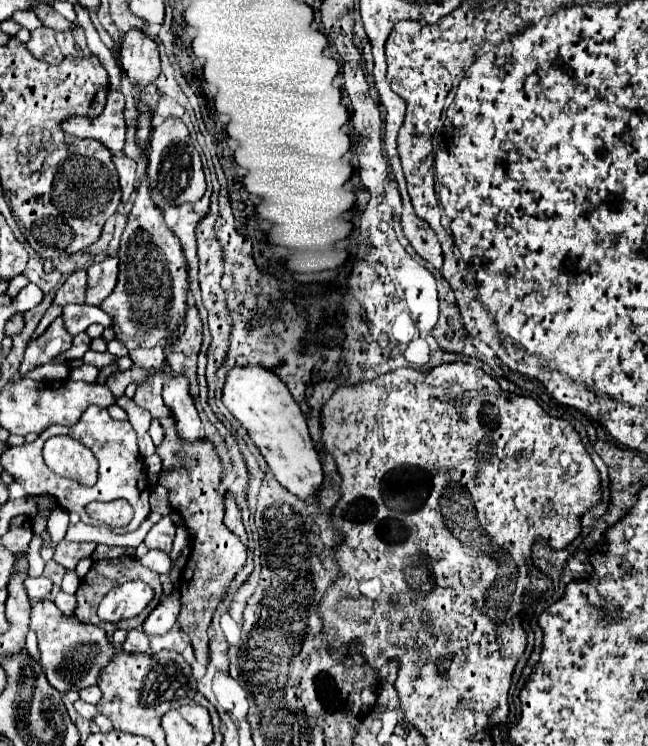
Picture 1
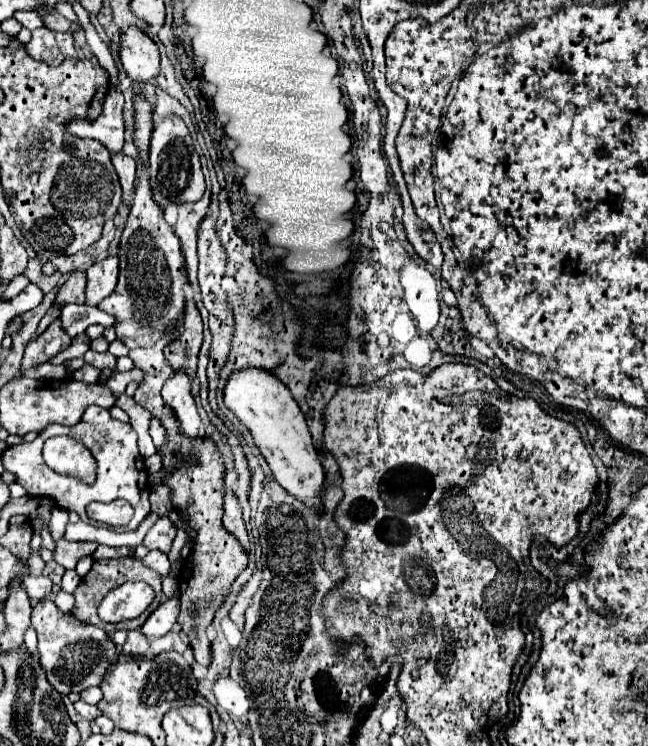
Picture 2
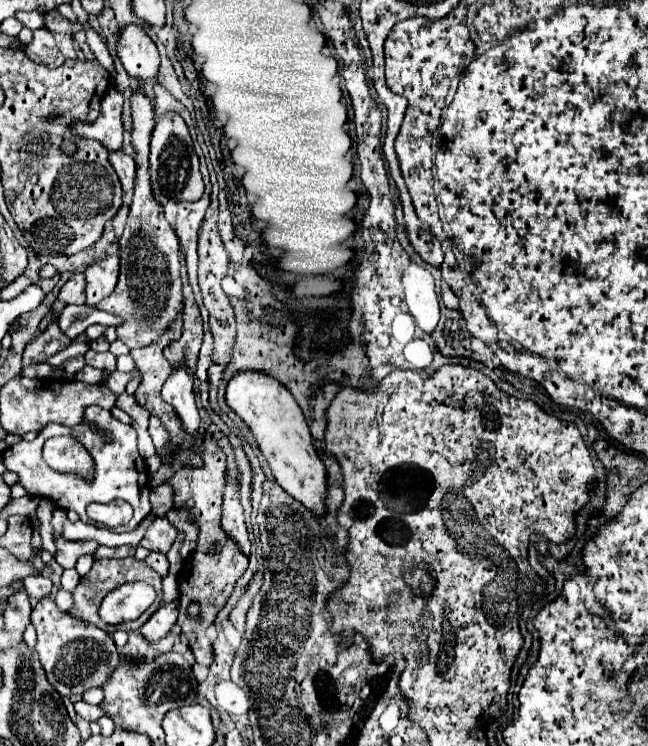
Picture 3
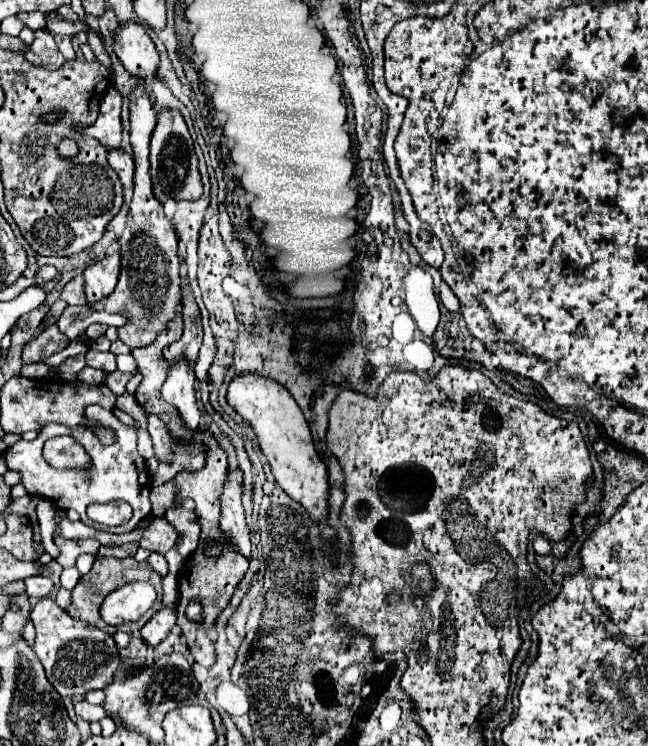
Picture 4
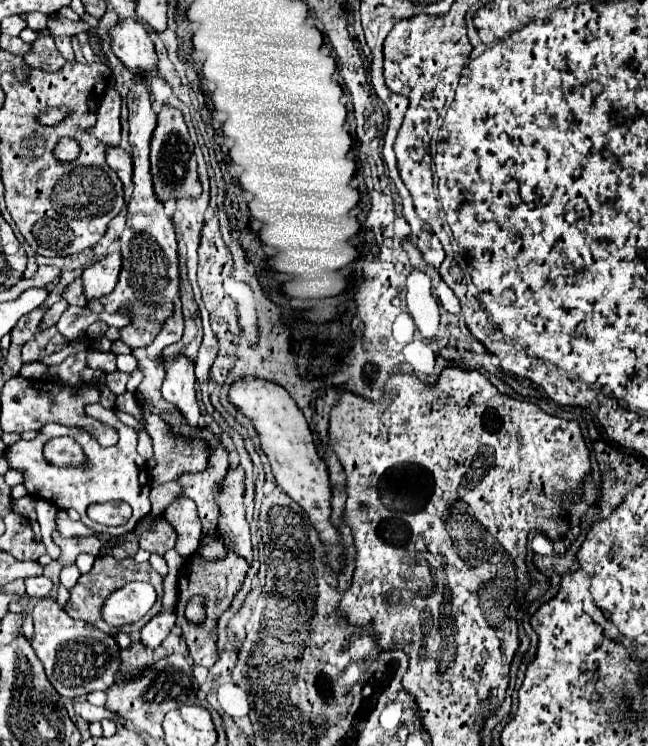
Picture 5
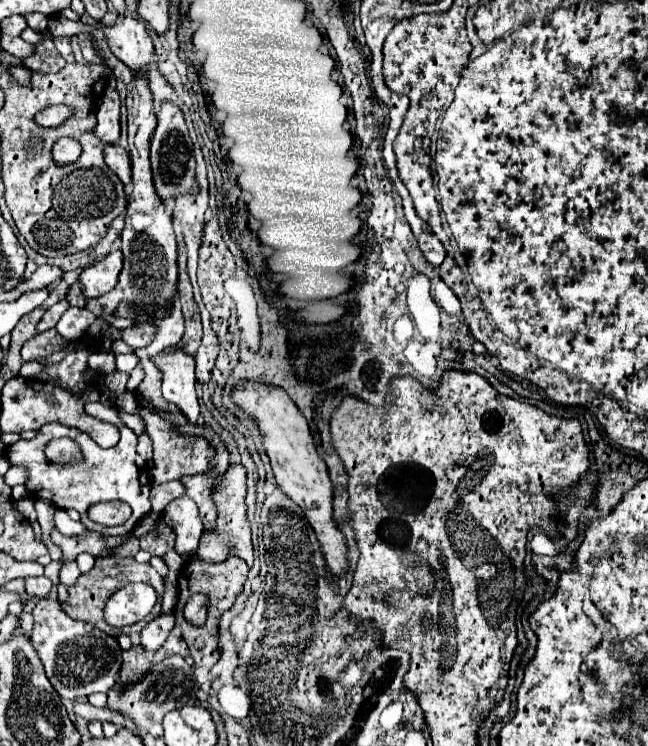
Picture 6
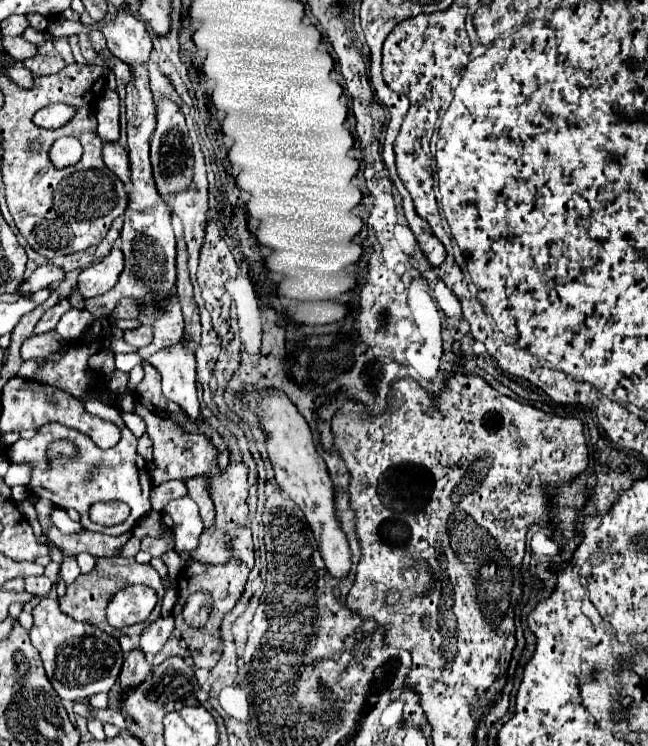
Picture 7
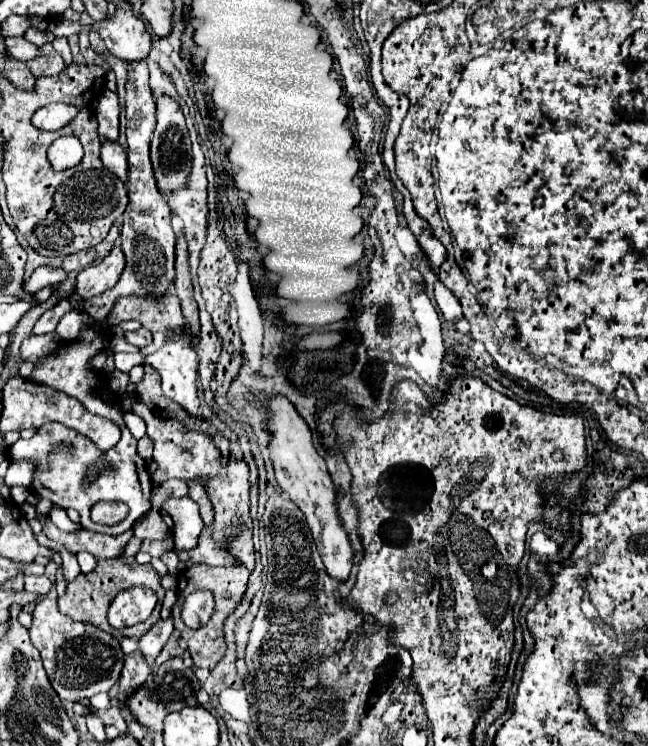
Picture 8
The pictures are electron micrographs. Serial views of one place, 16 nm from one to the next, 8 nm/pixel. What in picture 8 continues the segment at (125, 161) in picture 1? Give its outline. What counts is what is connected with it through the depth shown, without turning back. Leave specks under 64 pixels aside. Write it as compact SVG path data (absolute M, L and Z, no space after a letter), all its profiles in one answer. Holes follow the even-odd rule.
M102 142L102 162L112 170L124 184L128 184L128 156L118 142Z

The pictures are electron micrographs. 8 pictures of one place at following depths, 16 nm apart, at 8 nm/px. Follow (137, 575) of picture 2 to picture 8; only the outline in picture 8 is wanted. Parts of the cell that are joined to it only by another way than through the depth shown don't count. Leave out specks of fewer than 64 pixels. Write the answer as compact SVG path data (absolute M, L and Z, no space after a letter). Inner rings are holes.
M120 556L120 558L98 560L98 566L94 568L94 572L90 572L90 574L80 574L74 582L70 582L70 588L66 588L66 594L58 598L58 608L60 608L62 614L66 614L66 616L70 616L72 620L78 620L78 622L90 622L90 624L94 624L94 622L101 621L101 623L96 623L97 625L95 626L100 629L102 628L104 632L108 632L111 627L104 615L112 602L112 598L114 598L120 590L124 590L124 588L128 588L128 586L136 586L136 584L142 584L142 586L152 588L152 590L156 592L156 596L158 596L158 606L154 608L152 616L150 616L146 622L136 624L136 626L128 626L128 628L122 628L122 630L116 630L116 636L142 636L142 632L148 630L148 628L154 624L154 620L160 618L160 602L162 602L162 598L164 598L164 588L162 588L162 584L160 584L158 572L156 572L150 564L138 564L134 558L124 558L124 556Z

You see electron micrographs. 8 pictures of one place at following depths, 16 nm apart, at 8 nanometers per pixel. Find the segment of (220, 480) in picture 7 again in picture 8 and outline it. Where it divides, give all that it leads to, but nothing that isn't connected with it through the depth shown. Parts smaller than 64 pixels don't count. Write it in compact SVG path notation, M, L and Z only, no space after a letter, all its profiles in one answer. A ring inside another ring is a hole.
M134 396L134 412L144 418L148 426L148 436L154 442L154 462L158 464L156 472L152 474L152 480L156 484L166 482L170 478L202 478L206 482L208 496L214 504L214 524L204 528L198 546L190 552L178 552L180 556L180 568L188 568L192 564L212 564L212 566L226 566L232 560L240 560L248 566L248 570L254 568L254 546L252 546L252 522L250 522L250 508L248 508L248 466L244 462L228 462L228 466L220 466L218 456L220 450L214 446L214 442L202 434L202 432L188 432L184 426L176 420L164 420L156 414L152 414L140 400Z

